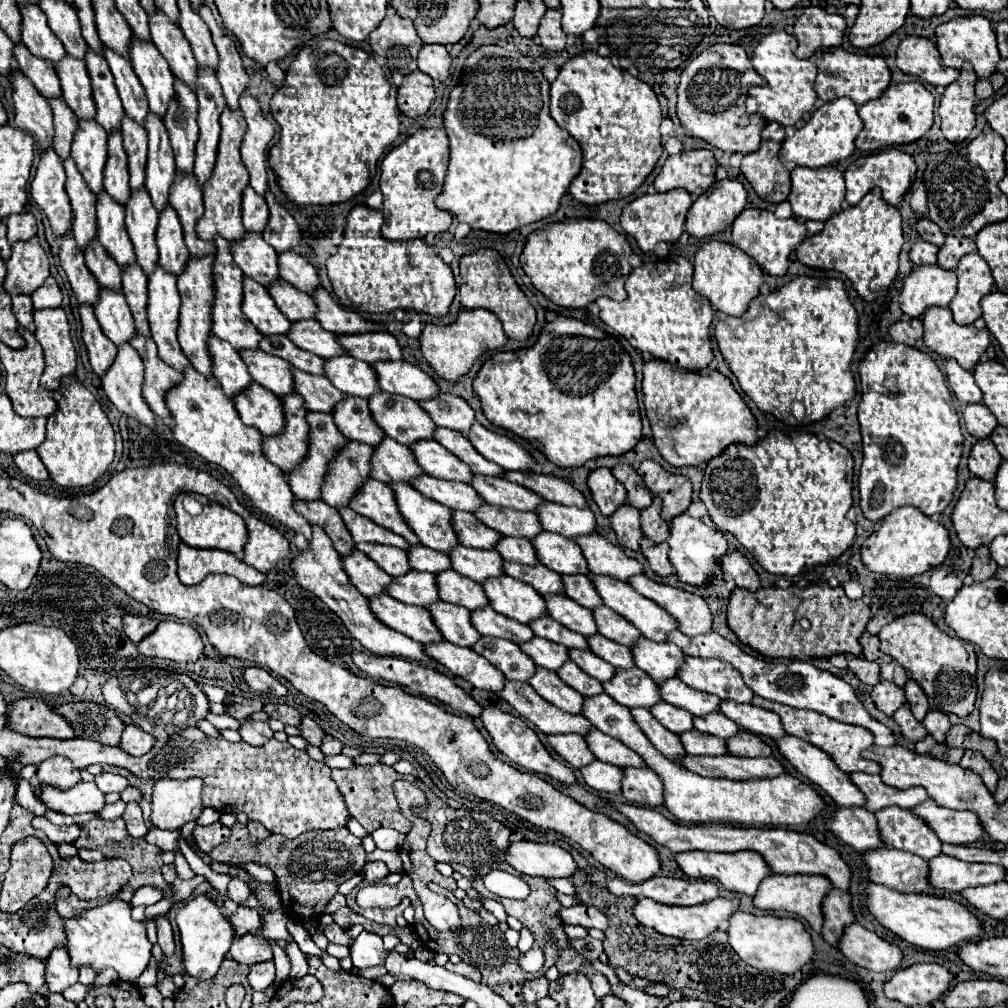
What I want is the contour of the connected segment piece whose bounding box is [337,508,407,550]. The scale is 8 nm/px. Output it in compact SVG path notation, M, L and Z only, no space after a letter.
M337 508L337 512L341 514L355 544L357 542L377 542L377 544L389 544L389 546L407 550L407 542L401 536L387 532L383 526L377 526L373 520L361 516L361 514L355 514L351 508Z

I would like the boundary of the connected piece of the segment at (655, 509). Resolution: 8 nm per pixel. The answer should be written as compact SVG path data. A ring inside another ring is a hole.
M655 496L651 508L645 508L641 512L641 528L645 538L653 542L663 542L669 538L669 524L661 520L661 500Z

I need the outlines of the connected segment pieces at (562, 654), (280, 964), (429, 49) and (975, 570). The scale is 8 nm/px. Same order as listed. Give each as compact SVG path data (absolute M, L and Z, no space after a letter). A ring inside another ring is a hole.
M531 638L527 642L521 642L519 648L537 664L537 666L543 666L543 668L549 668L553 672L557 672L567 660L567 650L561 646L561 644L555 644L555 642L549 642L549 640L543 640L543 638Z
M270 940L271 948L273 951L273 961L276 969L276 984L282 984L289 978L290 974L290 960L285 951L280 948L274 940Z
M441 44L423 46L417 56L417 62L419 62L419 70L429 74L435 82L447 80L449 68L451 68L451 56L445 46Z
M981 546L975 550L975 558L973 558L973 564L971 564L971 578L975 582L985 582L989 578L995 576L995 570L997 570L997 564L995 560L991 560L991 554L989 554L989 548L987 546Z

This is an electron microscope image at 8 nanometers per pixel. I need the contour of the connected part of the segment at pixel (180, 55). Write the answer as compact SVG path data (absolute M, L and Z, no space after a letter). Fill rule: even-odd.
M155 10L155 14L149 16L149 32L151 32L153 44L163 54L163 58L169 62L171 72L195 90L197 60L181 28L161 10Z

